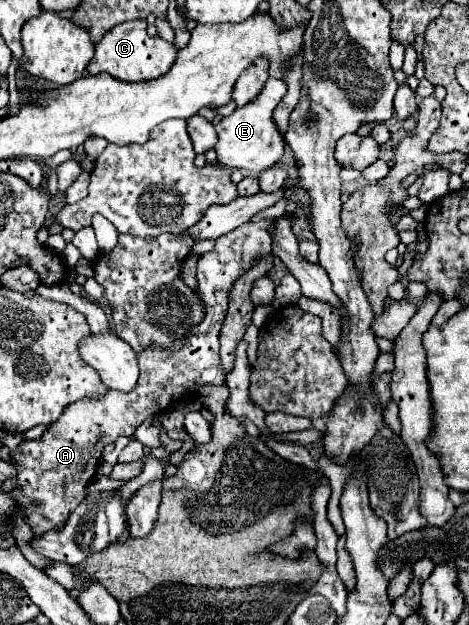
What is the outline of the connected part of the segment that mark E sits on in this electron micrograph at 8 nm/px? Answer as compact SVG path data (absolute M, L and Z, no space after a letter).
M268 78L262 92L248 104L236 108L230 116L222 118L216 124L218 142L214 146L218 164L226 168L238 168L238 170L250 170L250 172L262 172L270 166L274 166L280 156L284 154L284 138L280 136L278 128L274 128L272 112L286 94L286 84L278 78Z

